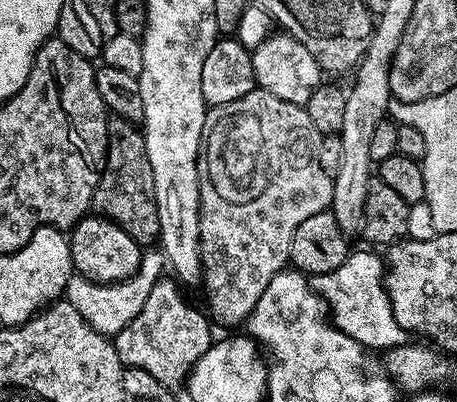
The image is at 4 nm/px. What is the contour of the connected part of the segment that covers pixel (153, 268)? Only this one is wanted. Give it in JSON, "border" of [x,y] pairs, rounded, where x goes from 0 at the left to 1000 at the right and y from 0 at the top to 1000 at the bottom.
{"border":[[[319,622],[311,629],[311,649],[298,682],[289,682],[278,697],[265,697],[260,706],[212,706],[182,687],[155,684],[144,706],[140,746],[142,754],[166,761],[166,771],[175,771],[175,791],[184,791],[184,801],[193,801],[206,826],[247,841],[263,821],[271,821],[271,811],[280,811],[280,801],[289,801],[289,791],[298,791],[298,781],[306,781],[306,771],[315,771],[324,729],[357,687],[359,639],[352,624]]]}

